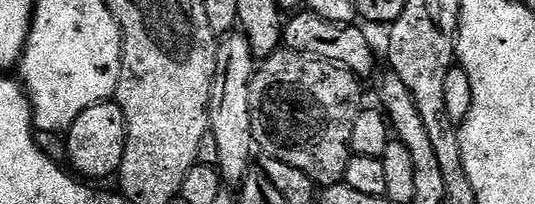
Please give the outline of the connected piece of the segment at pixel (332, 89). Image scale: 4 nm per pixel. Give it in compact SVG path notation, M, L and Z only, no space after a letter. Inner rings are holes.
M287 49L275 51L255 68L252 76L250 117L253 144L259 150L261 147L264 155L286 161L286 165L294 165L294 169L302 169L302 173L309 175L321 188L343 184L346 165L353 156L350 137L353 136L354 121L362 109L360 83L353 71L347 71L337 63Z

